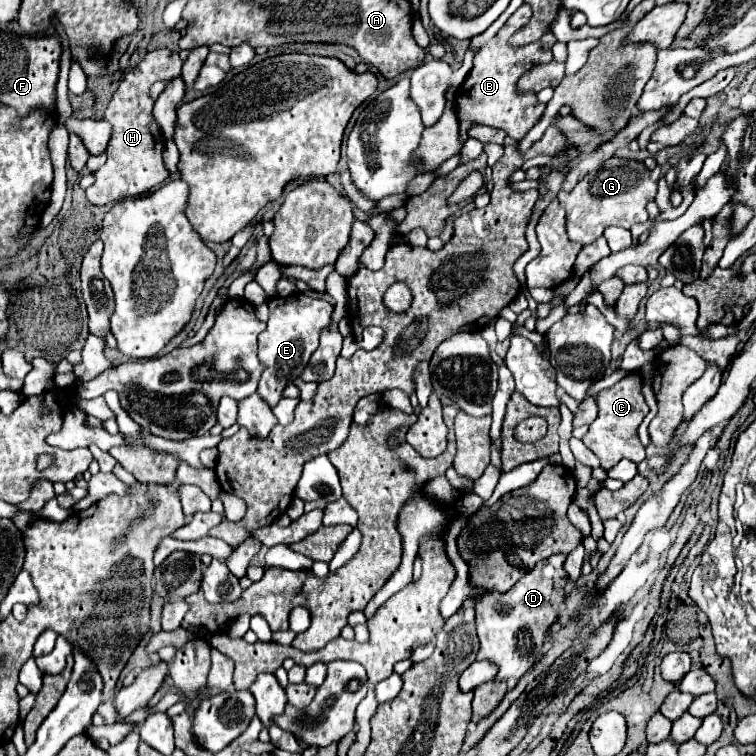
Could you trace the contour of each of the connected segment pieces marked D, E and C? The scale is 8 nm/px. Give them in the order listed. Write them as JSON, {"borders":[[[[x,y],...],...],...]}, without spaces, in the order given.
{"borders":[[[[448,548],[448,554],[456,566],[456,580],[450,586],[450,592],[440,604],[440,612],[444,619],[450,618],[454,610],[462,606],[464,600],[476,596],[476,626],[480,638],[480,654],[478,660],[492,660],[500,666],[498,680],[514,678],[518,680],[524,676],[540,658],[542,644],[546,642],[548,628],[556,620],[556,608],[564,602],[564,586],[566,586],[566,572],[562,568],[566,554],[550,556],[536,564],[524,578],[518,580],[508,592],[484,592],[484,588],[476,588],[470,584],[470,564],[460,556],[458,550]]],[[[296,294],[286,300],[274,298],[272,302],[268,302],[268,306],[270,320],[266,330],[258,336],[258,358],[266,364],[266,370],[262,372],[258,384],[258,394],[268,400],[270,406],[276,406],[276,402],[282,398],[282,390],[286,388],[286,384],[304,372],[312,352],[318,348],[320,330],[330,322],[334,308],[326,300],[310,298],[306,294]]],[[[638,372],[628,374],[608,390],[602,390],[596,396],[598,402],[598,418],[590,424],[590,430],[582,438],[582,442],[600,458],[600,466],[604,470],[610,470],[614,464],[618,464],[622,458],[628,458],[632,462],[642,462],[646,458],[646,450],[638,438],[638,426],[648,414],[648,404],[642,396],[642,376]]]]}

